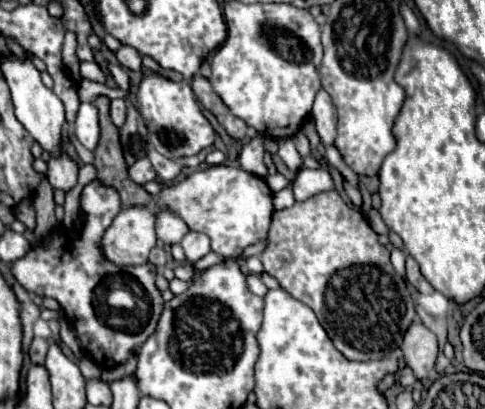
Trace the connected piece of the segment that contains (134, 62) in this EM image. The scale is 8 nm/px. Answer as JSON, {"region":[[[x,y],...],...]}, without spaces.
{"region":[[[122,45],[122,47],[118,49],[116,57],[118,57],[118,63],[120,63],[122,67],[126,67],[126,69],[132,69],[132,71],[140,71],[140,69],[142,69],[142,57],[140,57],[140,53],[138,53],[134,47]]]}

